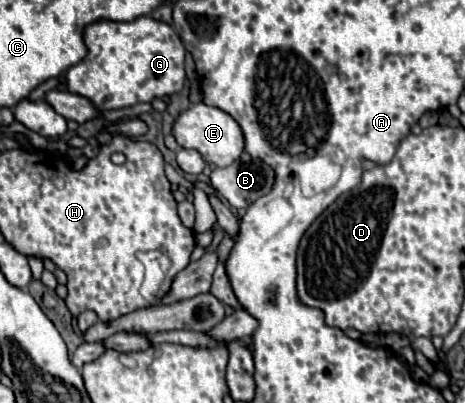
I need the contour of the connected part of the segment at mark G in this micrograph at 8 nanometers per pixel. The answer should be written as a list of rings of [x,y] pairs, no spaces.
[[[140,16],[132,22],[96,22],[84,28],[88,54],[66,70],[66,86],[72,94],[88,98],[96,110],[120,110],[140,102],[152,102],[184,86],[184,46],[178,34],[160,20]]]

